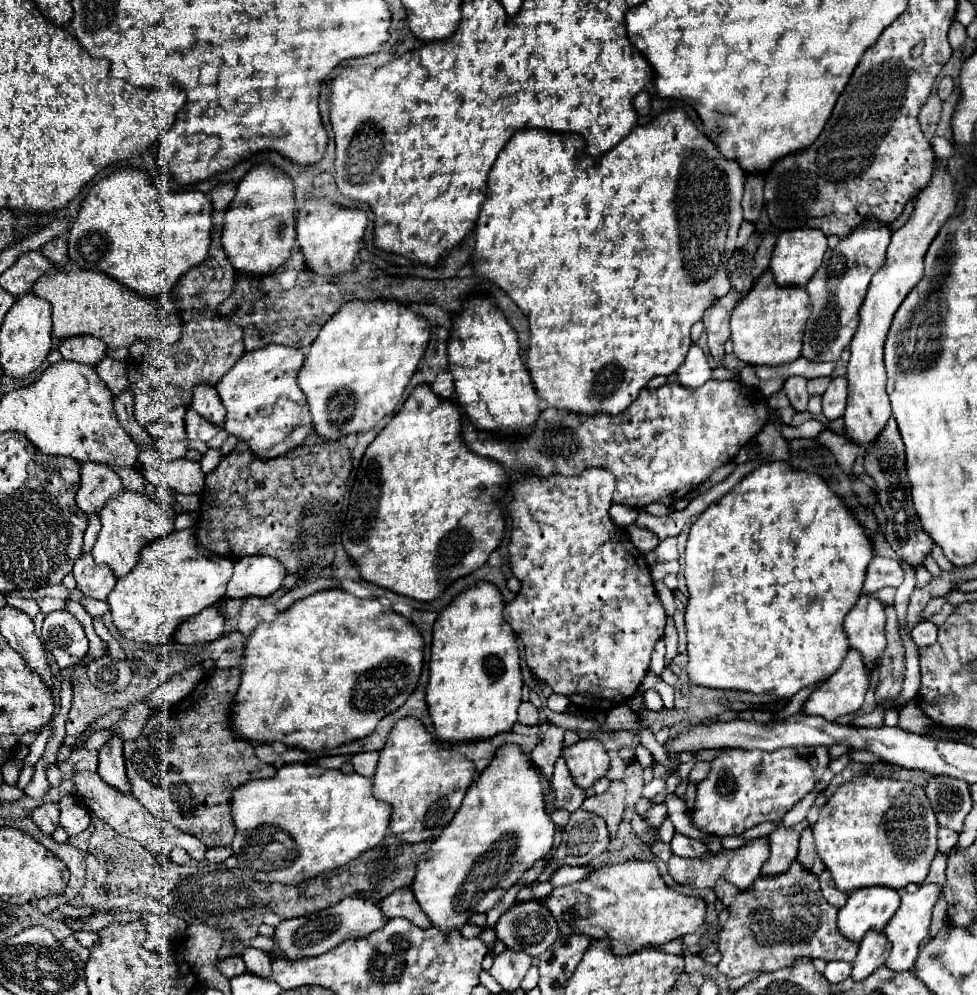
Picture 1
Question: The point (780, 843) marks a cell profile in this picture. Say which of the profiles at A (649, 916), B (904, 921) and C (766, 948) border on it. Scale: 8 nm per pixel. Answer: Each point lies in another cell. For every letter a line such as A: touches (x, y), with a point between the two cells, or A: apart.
A: apart
B: apart
C: touches (780, 873)

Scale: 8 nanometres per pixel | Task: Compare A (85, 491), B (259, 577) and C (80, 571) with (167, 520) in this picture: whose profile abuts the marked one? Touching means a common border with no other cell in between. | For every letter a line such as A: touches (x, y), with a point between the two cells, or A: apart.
A: touches (108, 501)
B: apart
C: touches (104, 565)

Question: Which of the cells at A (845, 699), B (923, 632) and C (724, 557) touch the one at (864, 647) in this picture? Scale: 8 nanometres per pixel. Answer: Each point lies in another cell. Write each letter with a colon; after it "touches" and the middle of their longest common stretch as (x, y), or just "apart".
A: touches (862, 655)
B: apart
C: touches (844, 620)

